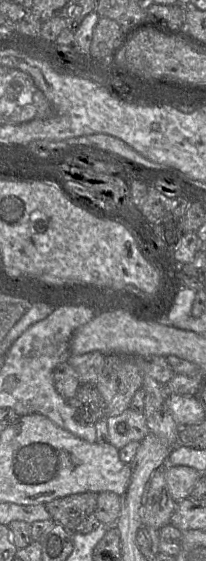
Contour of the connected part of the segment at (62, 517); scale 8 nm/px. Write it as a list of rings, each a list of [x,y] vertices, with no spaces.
[[[85,492],[56,498],[44,504],[52,520],[75,532],[79,524],[96,509],[98,493]]]

